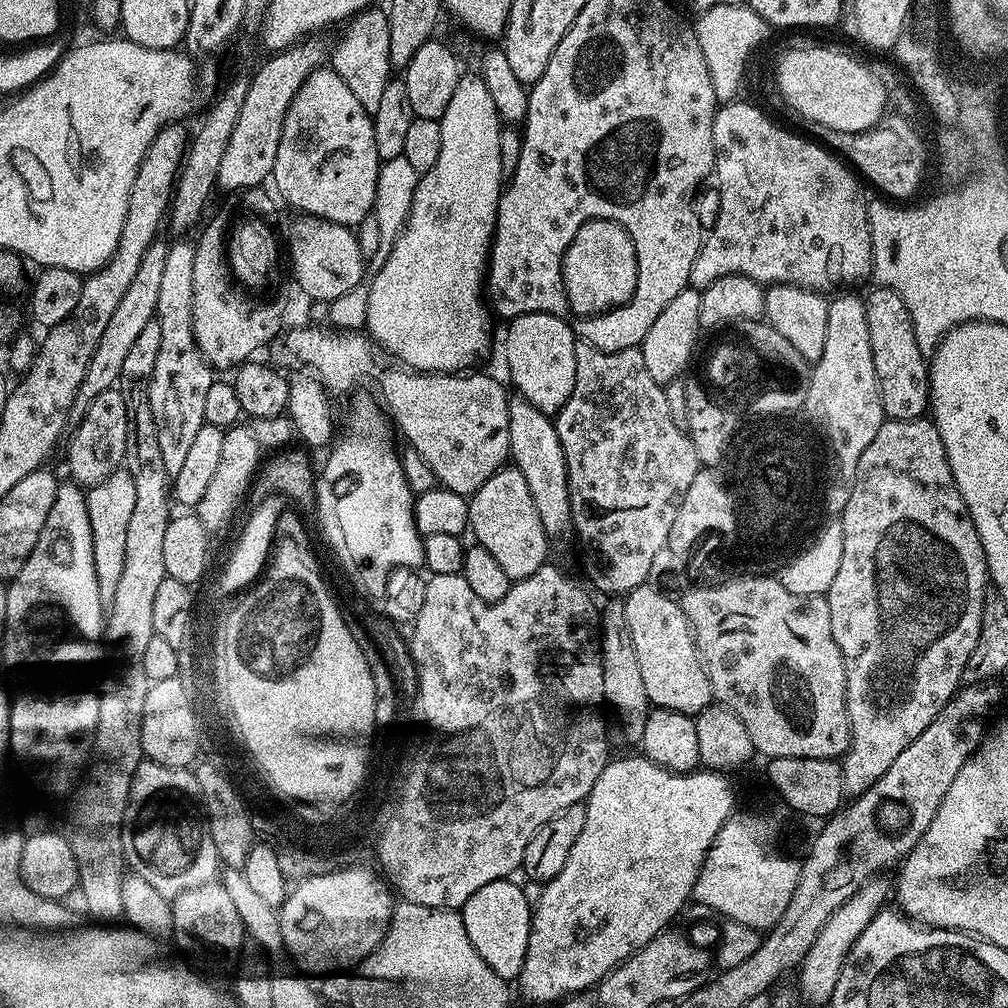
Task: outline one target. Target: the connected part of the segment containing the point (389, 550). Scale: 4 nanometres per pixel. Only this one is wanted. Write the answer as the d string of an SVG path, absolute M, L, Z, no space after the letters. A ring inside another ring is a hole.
M357 395L352 409L348 412L348 437L329 454L323 461L323 468L356 468L356 476L360 476L360 488L356 492L348 492L344 500L340 500L340 524L344 524L344 540L348 540L348 548L352 548L352 556L356 556L356 564L360 564L360 573L355 577L359 583L364 583L368 592L373 592L376 598L383 597L388 586L388 577L397 568L419 569L424 562L424 542L419 530L416 529L416 510L414 493L406 482L406 474L400 469L400 452L392 449L388 439L394 436L394 428L383 407L375 399Z

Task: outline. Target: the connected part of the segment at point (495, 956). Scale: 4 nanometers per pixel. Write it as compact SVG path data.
M505 878L482 886L482 890L470 894L462 909L470 942L474 942L474 948L482 954L482 960L506 982L515 981L520 975L532 925L533 905L526 902L521 885L514 881Z

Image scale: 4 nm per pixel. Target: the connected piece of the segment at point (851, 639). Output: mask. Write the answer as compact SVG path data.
M885 419L884 425L874 434L874 442L862 450L862 458L858 458L858 466L850 487L846 492L844 511L838 516L842 526L842 566L838 566L838 575L830 582L830 590L826 594L830 606L830 630L834 634L834 642L838 642L838 650L842 650L842 658L846 666L846 710L850 726L850 742L842 757L842 782L845 793L849 797L861 796L890 766L894 766L894 758L934 722L934 718L948 701L956 695L964 678L966 658L970 658L970 650L974 650L974 642L978 642L978 630L982 622L982 602L989 587L988 563L982 550L982 542L978 538L978 530L966 510L966 502L962 502L962 494L954 482L954 474L950 470L950 462L946 458L946 446L942 446L942 434L938 434L931 419L890 420Z

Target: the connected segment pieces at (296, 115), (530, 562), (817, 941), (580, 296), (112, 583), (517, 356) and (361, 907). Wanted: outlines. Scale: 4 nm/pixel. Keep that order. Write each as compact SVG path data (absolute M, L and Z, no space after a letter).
M331 66L315 68L306 82L302 82L298 94L294 94L286 110L282 138L278 142L278 158L274 158L274 170L270 177L271 183L276 183L278 196L280 191L281 198L290 207L297 208L297 213L355 226L372 214L381 163L378 146L374 146L374 126L369 112Z
M505 466L500 468L468 501L468 526L475 543L490 550L498 566L506 570L512 581L530 578L534 570L538 570L549 559L550 541L542 526L542 518L538 518L538 510L534 506L534 498L530 498L530 486L526 486L526 478L522 478L519 468Z
M881 874L867 880L853 896L846 898L830 918L826 918L826 926L818 930L818 938L814 938L814 946L806 954L806 958L800 963L798 975L800 975L800 988L798 992L805 1001L812 1004L827 1005L834 994L834 986L838 986L838 974L842 974L842 966L846 962L846 954L858 942L858 934L870 926L870 922L881 908L889 903L890 893L893 891L894 884L891 879L887 880L887 875Z
M588 220L563 256L563 284L573 315L594 316L625 304L637 288L637 256L633 240L612 220Z
M126 466L116 468L104 481L89 487L86 492L86 510L90 514L90 534L94 540L94 574L98 576L98 594L101 601L110 602L118 590L122 565L126 562L126 534L130 514L137 500L134 478Z
M531 312L511 317L504 336L504 360L512 375L511 387L530 406L549 414L559 412L570 398L576 381L576 345L578 337L568 321L549 312Z
M354 867L303 877L278 909L285 953L315 974L363 961L388 933L394 907L393 889L379 871Z

